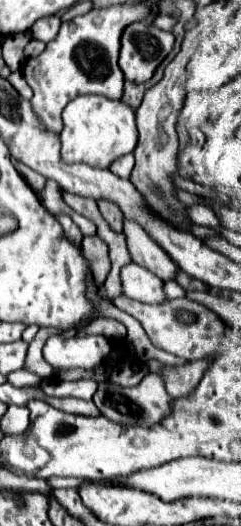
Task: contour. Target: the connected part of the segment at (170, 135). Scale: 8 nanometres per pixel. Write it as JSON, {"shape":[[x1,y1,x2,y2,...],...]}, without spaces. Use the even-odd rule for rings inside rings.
{"shape":[[189,29,185,33,181,51,167,65,163,79,145,93,145,99,135,115,139,141,133,151,135,153,135,169,133,169,131,181,145,195,145,199,149,199,149,203,153,203,153,207,157,207,157,211,161,211,161,215,165,215,165,219,173,219,173,223,177,223,177,227,185,227,185,229,189,229,189,219,185,215,185,205,181,201,177,201,177,197,173,195,175,185,171,183,171,175,177,175,175,157,179,151,179,137,175,131,175,123,177,123,177,117,179,117,179,111,183,107,185,93,187,93,185,65,189,63,191,55,195,53,199,41,201,41,201,35,197,29]]}

